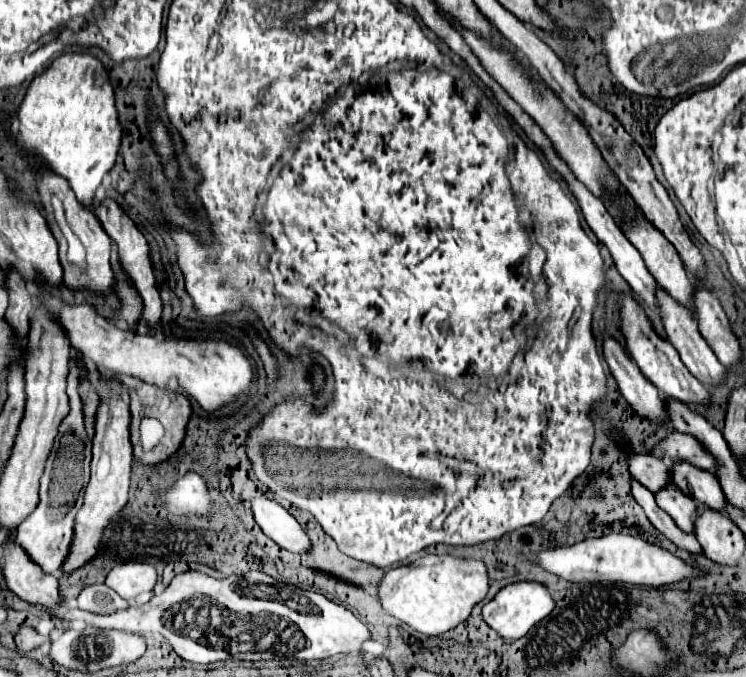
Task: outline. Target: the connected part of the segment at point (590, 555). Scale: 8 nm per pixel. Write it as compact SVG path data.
M607 534L603 538L589 538L573 546L563 546L563 548L553 548L553 550L543 550L539 554L531 554L525 560L567 582L607 580L607 582L629 582L637 586L663 586L663 584L673 584L681 578L695 574L693 568L689 568L683 560L671 556L661 546L649 544L629 534Z

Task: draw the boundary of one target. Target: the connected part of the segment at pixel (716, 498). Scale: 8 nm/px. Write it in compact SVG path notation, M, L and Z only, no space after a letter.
M689 464L673 466L673 482L681 488L683 494L691 496L697 504L707 506L721 514L727 512L725 494L713 472L697 470L695 466Z

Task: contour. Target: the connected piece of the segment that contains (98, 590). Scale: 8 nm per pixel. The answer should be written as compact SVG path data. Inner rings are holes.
M93 584L83 588L77 598L79 608L93 614L113 614L117 610L125 610L129 604L117 592L109 590L105 584Z

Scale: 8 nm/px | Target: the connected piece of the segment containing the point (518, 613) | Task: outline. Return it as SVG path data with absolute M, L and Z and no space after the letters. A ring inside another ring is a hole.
M515 582L497 592L497 596L483 606L481 618L483 622L493 628L501 638L519 640L523 638L539 620L547 618L555 608L555 602L547 588L539 582Z

